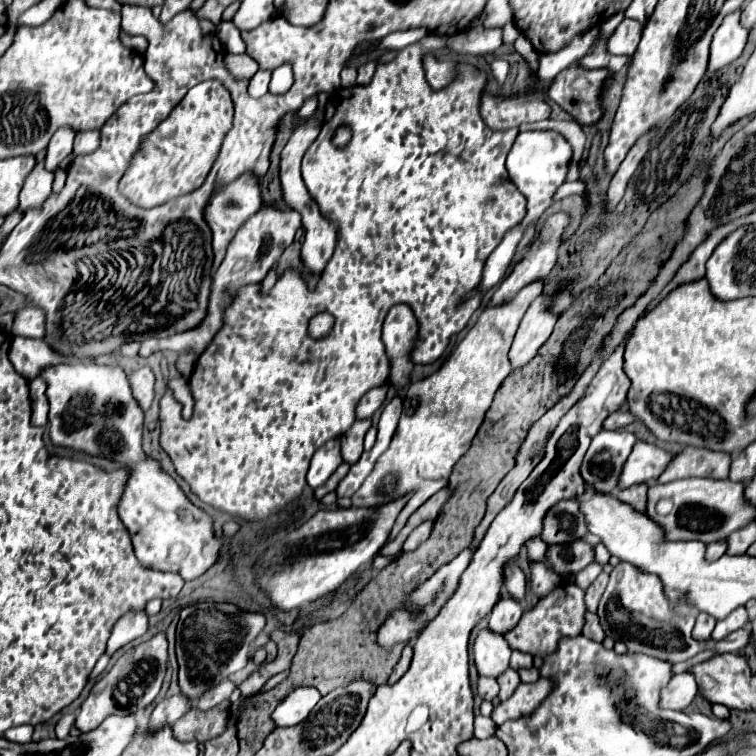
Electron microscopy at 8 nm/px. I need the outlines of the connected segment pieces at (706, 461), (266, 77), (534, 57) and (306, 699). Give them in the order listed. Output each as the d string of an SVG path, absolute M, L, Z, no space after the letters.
M684 447L684 451L674 457L674 463L670 463L670 467L662 473L660 483L686 479L686 477L726 479L730 471L730 463L732 463L732 457L726 453Z
M258 69L258 73L250 79L250 87L248 93L252 97L262 97L264 93L268 93L268 83L270 83L270 73L268 69Z
M520 35L520 37L516 39L514 49L526 59L526 63L528 63L530 69L532 69L532 73L536 75L536 71L538 71L538 57L540 57L540 55L534 51L534 47L532 47L532 43L526 39L526 35Z
M298 687L276 707L272 719L278 727L294 727L310 715L318 699L320 699L320 693L316 689Z

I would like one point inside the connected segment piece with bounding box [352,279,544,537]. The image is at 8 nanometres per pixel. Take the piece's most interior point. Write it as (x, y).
(442, 412)

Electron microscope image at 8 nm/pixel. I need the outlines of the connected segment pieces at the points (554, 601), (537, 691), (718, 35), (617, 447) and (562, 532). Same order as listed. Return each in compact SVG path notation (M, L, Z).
M562 581L544 599L540 599L534 605L534 609L530 609L530 611L526 611L522 615L522 619L514 627L514 631L506 633L506 641L508 641L510 649L522 651L522 653L530 653L532 657L544 659L544 657L556 653L558 641L562 637L576 637L576 635L582 633L584 613L586 613L584 591L572 581Z
M540 677L536 683L520 683L518 689L514 691L514 695L508 701L502 701L500 705L494 707L494 723L502 725L510 719L520 719L520 717L528 717L532 715L538 705L552 693L554 689L554 681Z
M742 7L726 15L722 25L714 33L710 47L710 63L708 63L710 71L722 69L724 65L732 63L742 55L742 49L748 39L748 29L740 25L740 15L742 15Z
M600 431L584 455L582 477L596 493L612 495L618 489L622 467L636 443L628 431Z
M566 501L566 503L558 503L554 511L548 511L540 537L548 545L564 545L584 539L586 535L588 529L586 529L584 513L580 511L580 503Z

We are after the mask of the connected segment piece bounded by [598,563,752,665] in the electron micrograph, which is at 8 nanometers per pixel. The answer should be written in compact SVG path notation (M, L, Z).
M620 563L610 573L610 583L598 605L598 617L604 633L610 635L614 641L622 641L630 653L650 655L672 665L686 661L704 649L716 649L718 653L738 653L752 643L752 633L748 629L734 631L720 643L712 639L708 639L708 643L704 645L696 643L692 639L694 619L676 615L670 603L666 603L666 597L662 595L662 583L658 583L658 577L642 575L640 571L634 571L630 563Z

